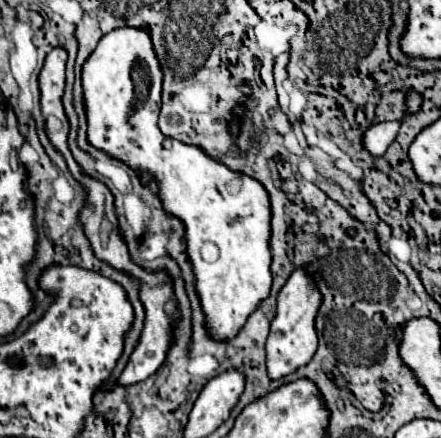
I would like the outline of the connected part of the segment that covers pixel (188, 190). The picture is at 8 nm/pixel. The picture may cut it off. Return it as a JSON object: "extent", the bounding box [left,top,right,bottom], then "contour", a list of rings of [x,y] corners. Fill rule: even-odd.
{"extent":[82,27,272,339],"contour":[[[120,27],[104,35],[94,53],[86,59],[82,67],[82,87],[84,87],[86,115],[88,115],[88,141],[98,149],[106,151],[110,157],[124,161],[132,169],[138,169],[142,181],[148,181],[150,177],[156,177],[156,181],[160,181],[160,197],[164,209],[176,215],[186,225],[184,243],[190,261],[194,265],[196,287],[200,293],[202,309],[206,313],[206,323],[216,339],[230,339],[242,329],[248,315],[258,307],[258,301],[262,301],[262,297],[268,297],[270,293],[272,285],[270,195],[260,181],[256,181],[246,173],[232,171],[218,159],[206,155],[206,151],[202,151],[196,145],[188,145],[176,139],[172,139],[172,147],[166,145],[168,137],[162,135],[158,127],[158,113],[162,107],[162,79],[164,73],[154,53],[148,27]],[[208,241],[218,247],[216,261],[202,259],[200,249]]]}

